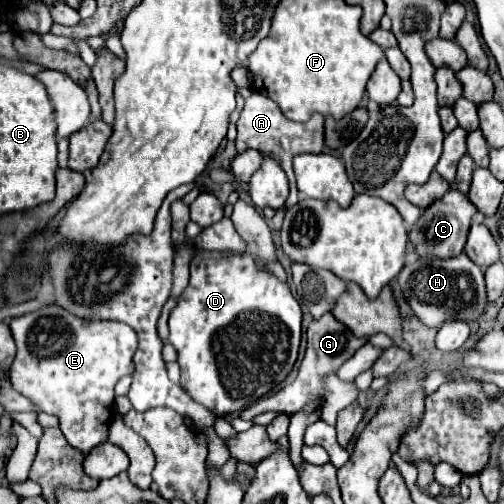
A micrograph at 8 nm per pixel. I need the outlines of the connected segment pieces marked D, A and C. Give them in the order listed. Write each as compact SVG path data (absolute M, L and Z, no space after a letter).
M194 249L190 263L190 283L178 297L178 305L172 309L168 325L168 343L178 353L180 387L214 417L226 417L240 413L250 403L268 395L280 385L298 357L302 311L290 287L276 275L260 271L252 263L250 255L226 253L226 251L200 251Z
M252 93L246 99L246 105L244 105L236 125L238 125L236 149L238 151L258 149L258 151L270 153L280 163L280 167L286 171L288 181L290 181L290 197L286 201L286 207L296 205L298 189L295 174L292 171L292 159L294 159L294 155L300 155L300 153L320 153L324 149L324 117L320 113L316 113L306 123L294 123L282 115L280 107L270 97L262 95L262 93Z
M456 187L448 189L444 197L436 199L420 217L420 221L416 223L416 227L410 231L410 241L416 247L418 255L430 255L430 257L450 257L450 255L458 255L464 249L466 243L466 235L468 235L468 227L470 227L470 219L476 213L476 207L472 207L472 201L456 191Z

